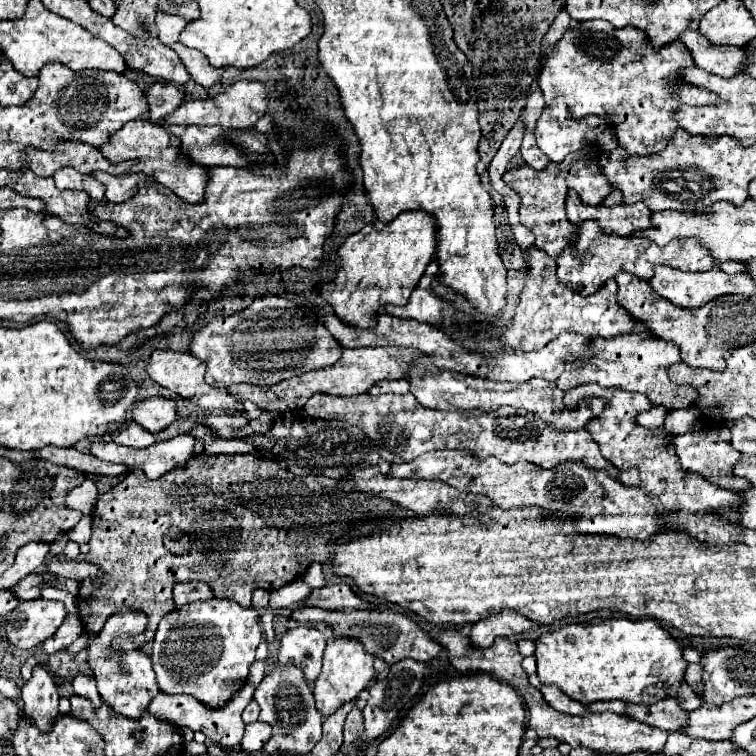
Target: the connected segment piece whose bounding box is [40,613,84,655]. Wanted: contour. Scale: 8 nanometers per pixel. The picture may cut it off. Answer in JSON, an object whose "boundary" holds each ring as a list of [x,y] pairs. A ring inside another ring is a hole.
{"boundary":[[[68,613],[68,615],[64,617],[64,623],[58,627],[58,633],[56,633],[52,639],[48,639],[48,641],[44,641],[44,643],[40,645],[40,647],[42,647],[42,653],[50,655],[50,653],[56,653],[56,651],[60,651],[60,649],[70,647],[70,645],[82,635],[82,631],[84,631],[84,629],[82,629],[80,617]]]}

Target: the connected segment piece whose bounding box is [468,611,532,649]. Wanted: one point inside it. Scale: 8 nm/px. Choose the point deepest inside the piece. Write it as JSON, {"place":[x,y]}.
{"place":[505,624]}

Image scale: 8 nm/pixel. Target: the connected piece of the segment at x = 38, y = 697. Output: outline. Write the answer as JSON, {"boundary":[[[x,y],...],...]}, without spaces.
{"boundary":[[[34,667],[32,679],[22,687],[24,715],[38,727],[40,733],[48,733],[58,719],[58,689],[52,675],[44,667]]]}

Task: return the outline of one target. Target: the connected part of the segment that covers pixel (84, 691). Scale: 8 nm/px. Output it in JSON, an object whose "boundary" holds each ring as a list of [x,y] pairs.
{"boundary":[[[76,677],[76,681],[72,681],[72,687],[74,687],[76,695],[86,697],[92,703],[92,707],[98,707],[96,699],[100,699],[100,695],[98,695],[94,679],[90,679],[90,677]]]}

